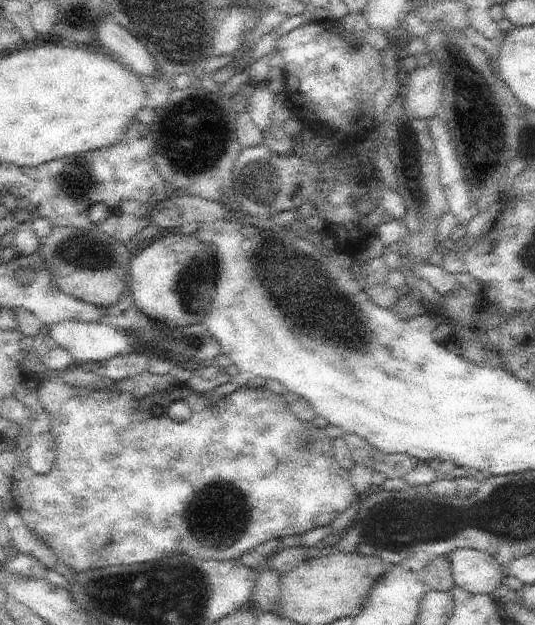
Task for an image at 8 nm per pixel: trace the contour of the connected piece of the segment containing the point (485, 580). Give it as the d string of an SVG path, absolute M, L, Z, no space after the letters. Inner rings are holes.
M463 548L449 553L448 557L455 586L473 595L494 595L505 581L499 563L485 551Z

